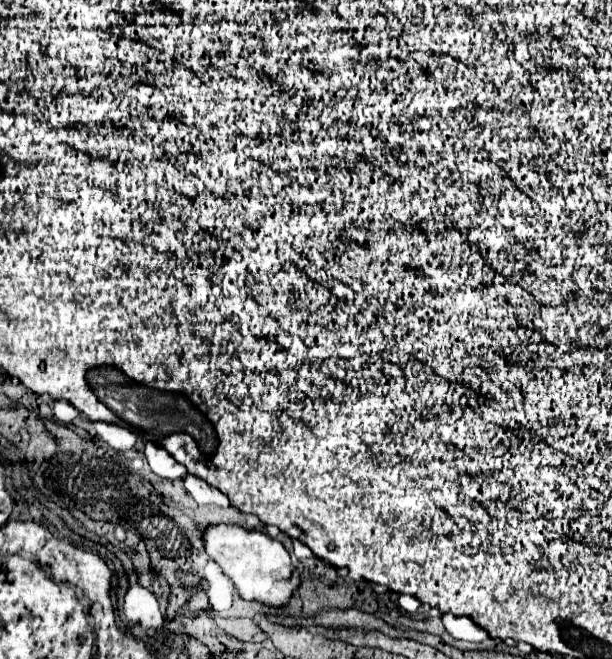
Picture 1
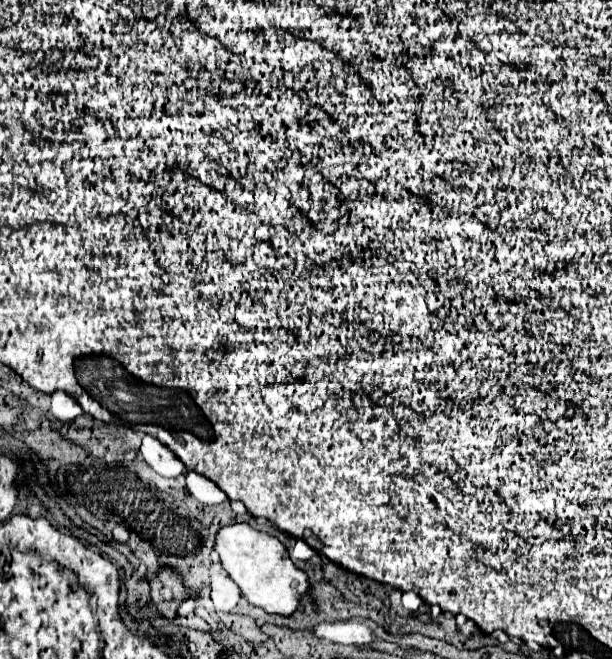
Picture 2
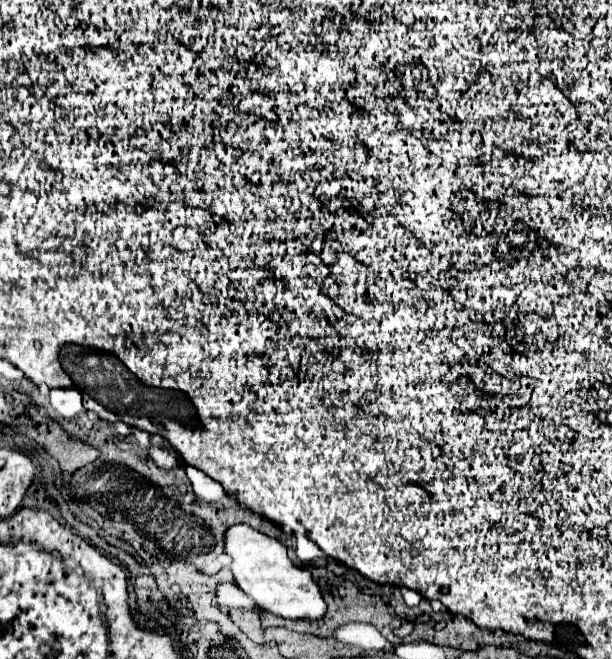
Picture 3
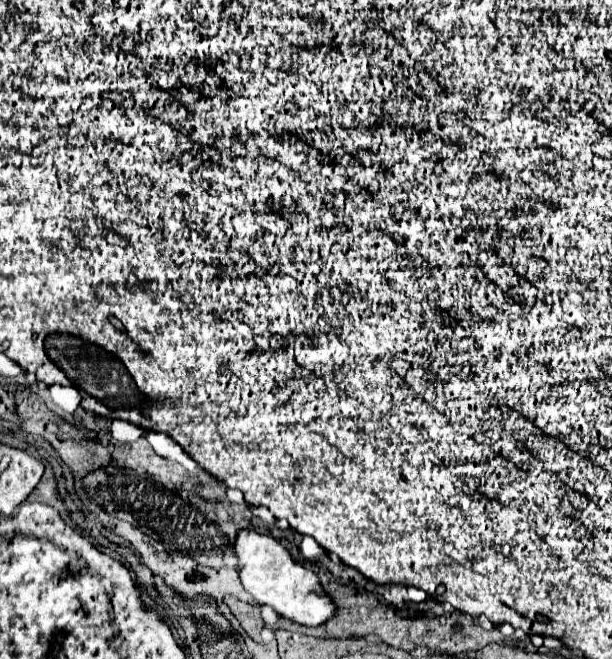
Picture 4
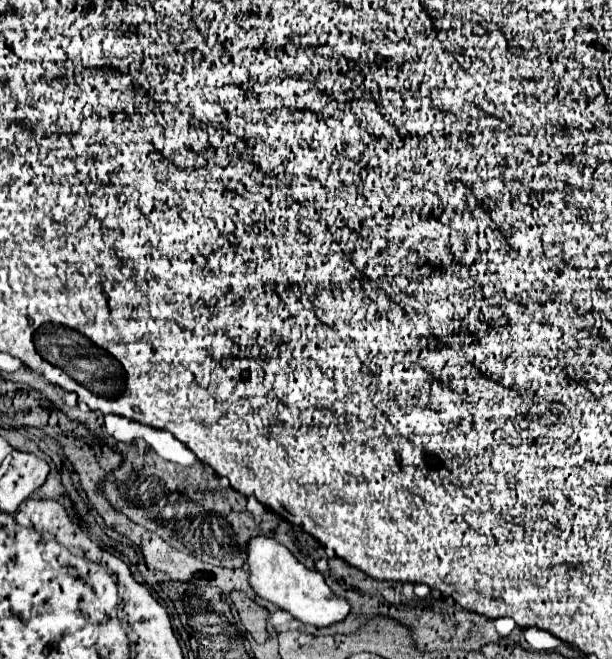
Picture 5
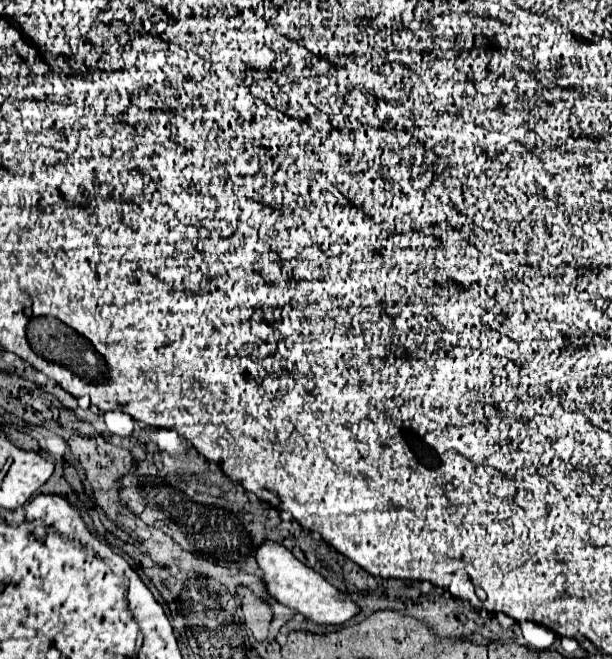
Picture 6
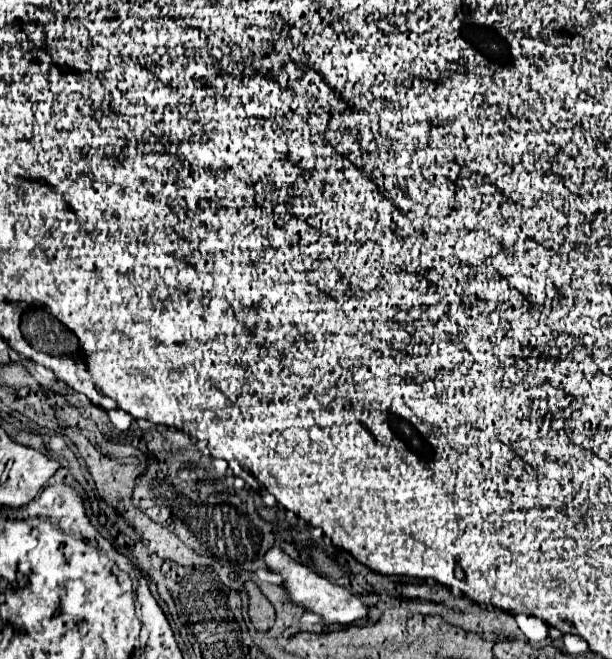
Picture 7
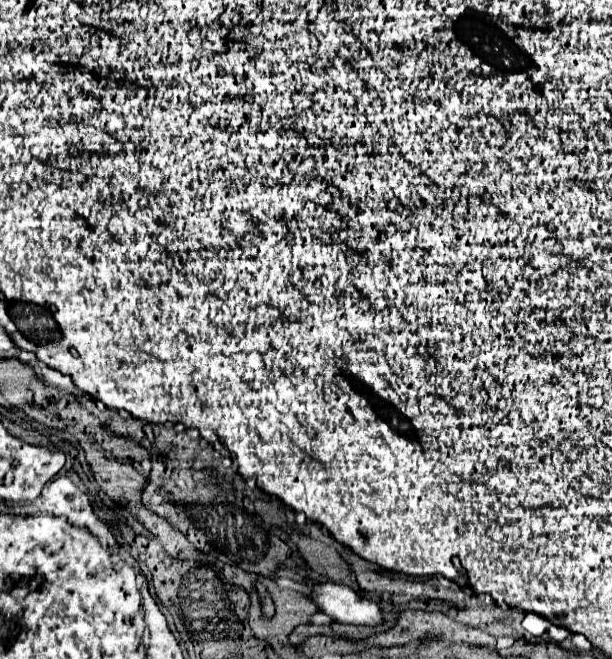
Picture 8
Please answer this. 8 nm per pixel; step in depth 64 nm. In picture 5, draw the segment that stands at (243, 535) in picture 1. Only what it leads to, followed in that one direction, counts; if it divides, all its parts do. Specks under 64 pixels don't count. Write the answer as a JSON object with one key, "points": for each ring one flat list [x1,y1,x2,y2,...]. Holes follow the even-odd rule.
{"points":[[254,536,246,544,246,566,248,566,248,582,256,596,272,602,274,606,290,612,302,624,312,626,330,626,340,622,350,612,346,600,336,598,332,590,326,586,324,578,316,570,308,570,302,562,294,558,294,554,284,548,280,542,268,536]]}

